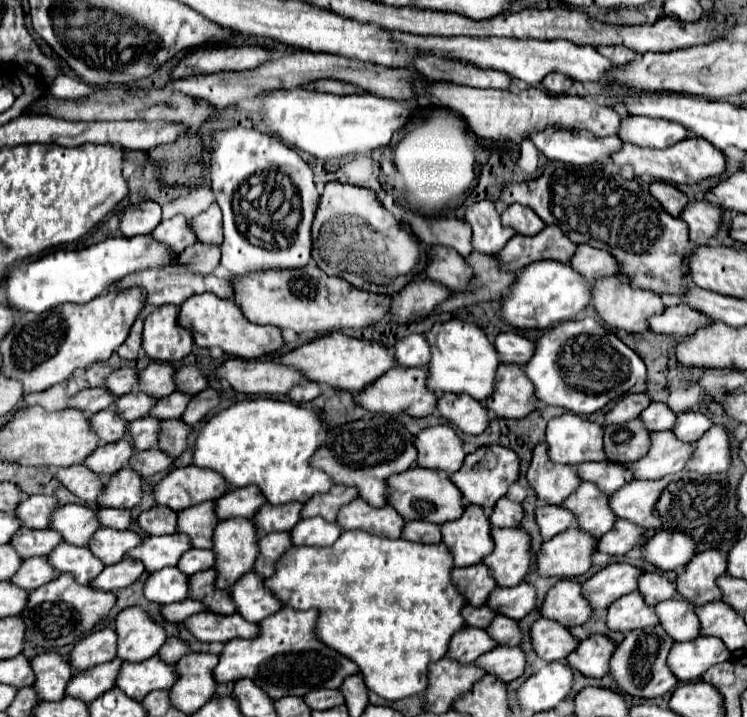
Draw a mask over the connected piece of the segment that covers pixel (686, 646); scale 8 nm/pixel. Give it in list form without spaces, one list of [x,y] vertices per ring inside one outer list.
[[[699,636],[697,640],[673,644],[667,664],[679,682],[695,682],[707,668],[731,660],[731,652],[719,638]]]

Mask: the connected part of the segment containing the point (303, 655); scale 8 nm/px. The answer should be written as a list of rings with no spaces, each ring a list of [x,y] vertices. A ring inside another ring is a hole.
[[[281,608],[277,614],[261,622],[261,634],[253,640],[231,640],[225,644],[219,664],[213,670],[217,682],[237,682],[251,678],[273,700],[283,696],[305,696],[319,688],[339,688],[343,680],[357,674],[359,668],[347,656],[341,656],[333,648],[325,646],[317,634],[319,610],[293,610]]]

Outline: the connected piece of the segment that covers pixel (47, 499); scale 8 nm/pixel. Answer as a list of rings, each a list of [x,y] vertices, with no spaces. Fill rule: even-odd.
[[[35,494],[35,496],[29,496],[25,502],[21,502],[15,514],[23,520],[23,526],[27,528],[49,528],[51,512],[57,506],[59,502],[55,500],[55,496]]]

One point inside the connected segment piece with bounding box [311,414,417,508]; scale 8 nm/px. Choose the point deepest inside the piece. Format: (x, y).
(364, 453)

